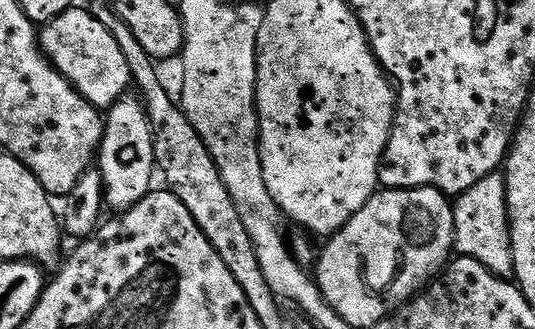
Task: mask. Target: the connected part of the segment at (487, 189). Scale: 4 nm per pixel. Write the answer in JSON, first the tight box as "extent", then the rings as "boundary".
{"extent":[453,173,515,275],"boundary":[[[493,173],[464,194],[458,195],[453,207],[455,246],[458,253],[475,258],[494,274],[514,275],[515,259],[511,257],[511,211],[507,209],[506,181],[498,173]]]}

